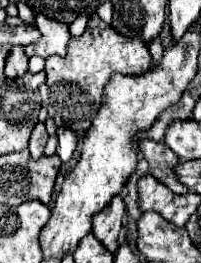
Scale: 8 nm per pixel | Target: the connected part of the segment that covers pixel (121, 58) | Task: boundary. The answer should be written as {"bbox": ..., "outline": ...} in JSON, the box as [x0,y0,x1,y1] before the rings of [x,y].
{"bbox":[40,16,152,132],"outline":[[[92,16],[86,24],[82,36],[68,42],[66,56],[46,58],[46,82],[40,86],[42,106],[48,106],[48,114],[56,120],[56,126],[66,126],[74,132],[84,132],[90,128],[96,116],[104,86],[114,72],[122,74],[144,74],[152,66],[148,46],[140,38],[128,38],[118,34],[112,26],[104,24],[98,16]]]}

